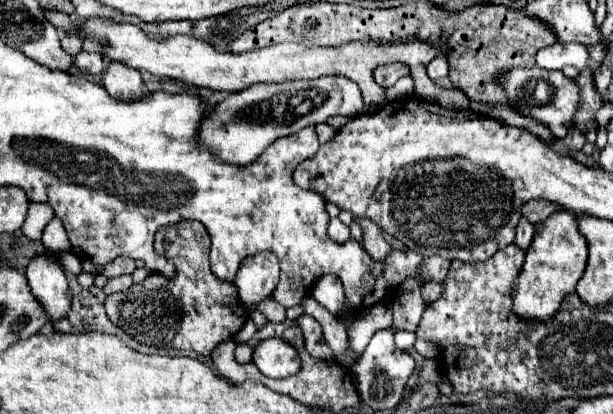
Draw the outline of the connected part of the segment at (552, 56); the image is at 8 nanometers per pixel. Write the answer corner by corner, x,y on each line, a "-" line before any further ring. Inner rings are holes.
554,43
538,51
536,65
548,71
562,69
566,65
574,65
580,71
588,63
588,51
580,43

